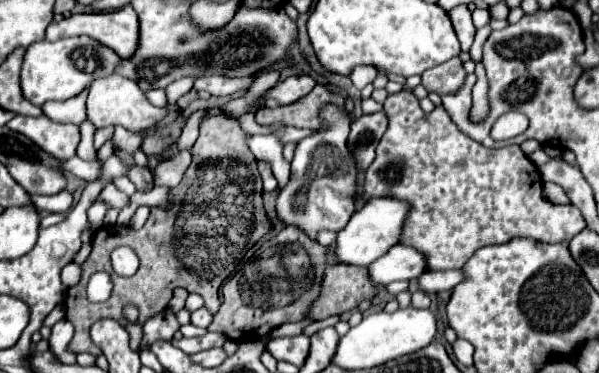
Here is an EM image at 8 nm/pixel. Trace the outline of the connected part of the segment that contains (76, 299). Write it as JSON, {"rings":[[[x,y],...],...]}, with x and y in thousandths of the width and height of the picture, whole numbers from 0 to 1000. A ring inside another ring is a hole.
{"rings":[[[371,311],[344,316],[321,397],[321,440],[311,456],[304,493],[287,504],[287,558],[277,568],[254,558],[250,584],[234,617],[220,617],[217,627],[184,627],[180,643],[187,660],[217,660],[234,692],[234,718],[224,740],[204,745],[187,724],[184,676],[174,676],[174,627],[167,617],[157,627],[154,676],[137,708],[137,751],[110,783],[114,794],[107,804],[110,853],[127,874],[124,906],[117,917],[117,938],[124,949],[147,944],[160,954],[160,928],[150,912],[150,874],[167,853],[190,853],[204,863],[204,874],[217,895],[220,933],[230,938],[237,912],[237,869],[250,847],[277,831],[290,772],[327,783],[341,799],[351,836],[364,831],[367,761],[394,724],[407,681],[451,617],[451,595],[437,552],[437,483],[427,450],[427,424],[411,386],[414,365],[417,359],[401,343],[397,322]],[[377,424],[387,424],[377,434],[377,445],[367,440],[361,445],[361,456],[344,456],[344,466],[337,466],[337,445],[351,445],[354,434],[367,434]],[[294,558],[301,558],[301,568],[290,568]],[[170,724],[187,740],[190,783],[177,810],[154,815],[144,799],[144,756],[157,729]],[[210,810],[224,810],[230,820],[230,874],[217,869],[204,847],[204,826]]]}

